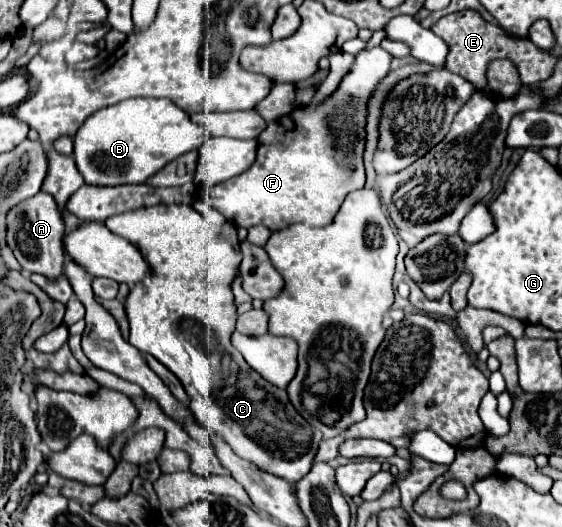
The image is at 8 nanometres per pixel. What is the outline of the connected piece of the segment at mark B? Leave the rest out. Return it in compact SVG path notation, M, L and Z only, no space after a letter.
M126 99L112 107L104 107L92 113L74 135L74 161L88 185L124 185L124 183L146 183L150 175L162 169L168 161L178 155L200 147L208 139L202 127L194 125L180 107L168 99Z

